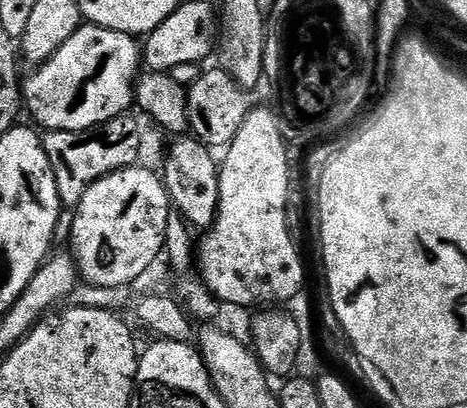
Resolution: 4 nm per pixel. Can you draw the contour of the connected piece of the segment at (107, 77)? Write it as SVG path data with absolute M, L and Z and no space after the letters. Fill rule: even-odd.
M83 23L74 32L72 39L56 51L42 65L33 70L30 78L25 78L20 89L20 97L24 102L24 109L31 113L46 131L72 131L79 133L85 129L94 129L98 125L108 123L112 119L123 116L126 109L134 101L136 78L140 70L140 45L128 33L117 33L98 25Z

